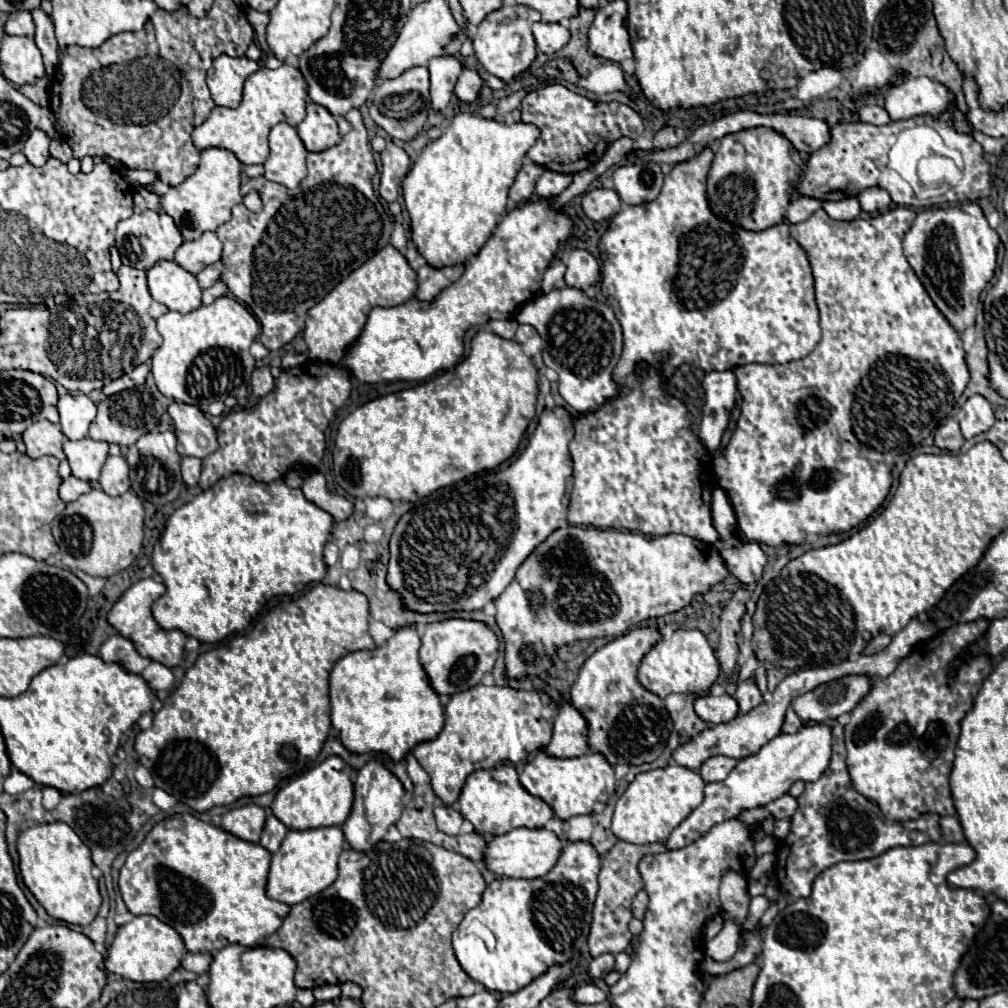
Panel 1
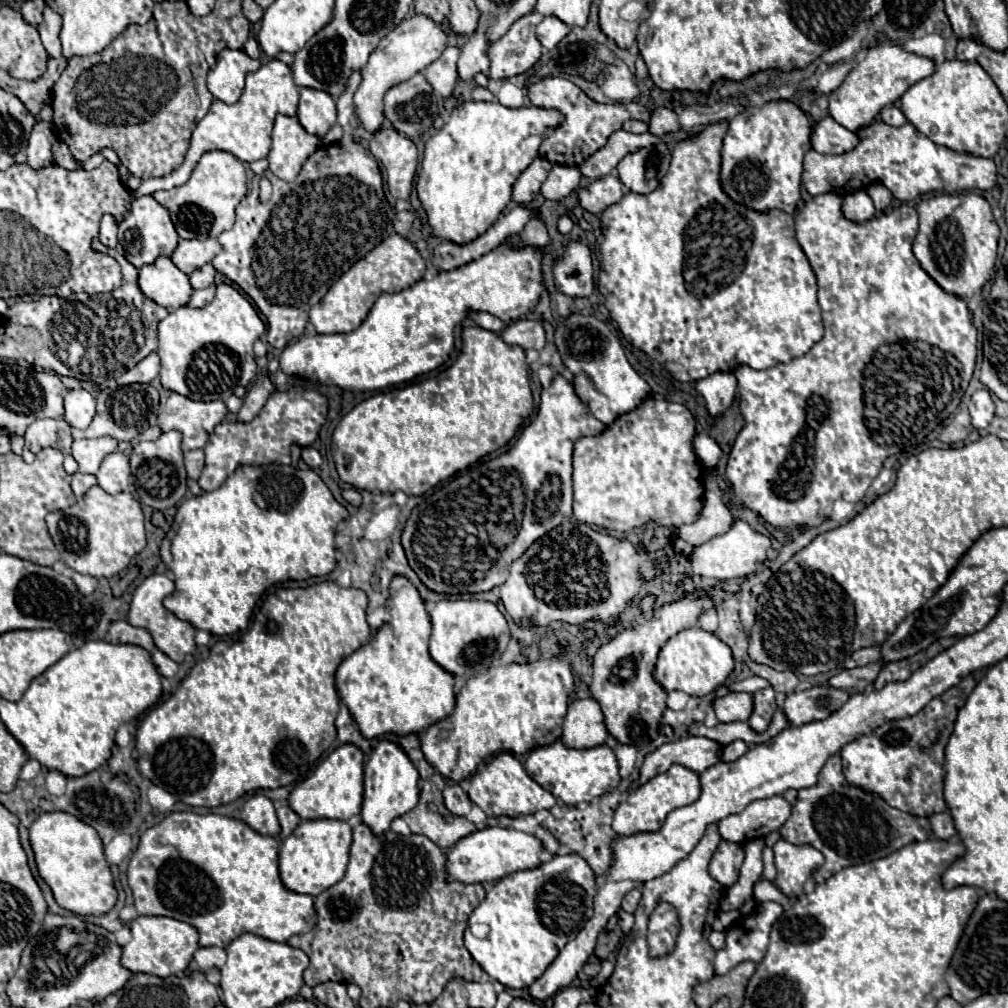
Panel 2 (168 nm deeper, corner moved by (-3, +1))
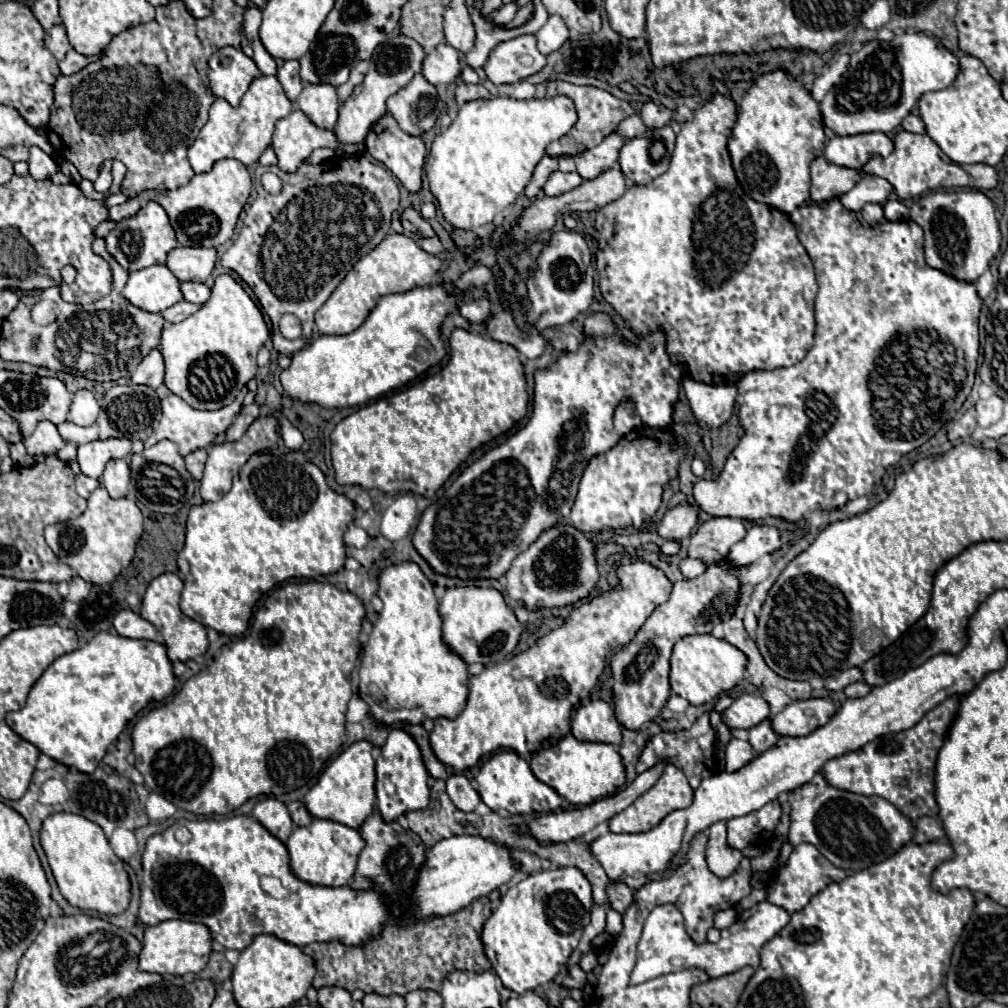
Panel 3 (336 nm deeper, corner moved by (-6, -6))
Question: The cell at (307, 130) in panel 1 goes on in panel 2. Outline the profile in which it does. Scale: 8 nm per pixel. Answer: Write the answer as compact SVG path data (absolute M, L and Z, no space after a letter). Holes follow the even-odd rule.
M302 87L298 103L298 119L304 129L320 139L336 123L336 101L330 93L320 89Z

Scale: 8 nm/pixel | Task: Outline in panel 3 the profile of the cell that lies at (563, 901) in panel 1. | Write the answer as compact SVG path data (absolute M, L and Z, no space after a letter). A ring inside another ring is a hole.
M579 868L533 872L511 886L501 896L501 902L493 908L493 914L485 920L479 934L485 956L503 986L523 994L555 980L577 946L583 928L589 924L591 908L591 884L587 884Z

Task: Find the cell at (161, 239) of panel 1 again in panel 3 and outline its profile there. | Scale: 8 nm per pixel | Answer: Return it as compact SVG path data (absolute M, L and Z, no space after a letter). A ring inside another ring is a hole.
M149 202L145 208L141 208L133 218L117 222L117 228L111 232L119 240L117 248L125 254L129 262L129 270L141 270L153 264L165 264L167 254L179 246L175 232L169 224L169 216L157 202Z

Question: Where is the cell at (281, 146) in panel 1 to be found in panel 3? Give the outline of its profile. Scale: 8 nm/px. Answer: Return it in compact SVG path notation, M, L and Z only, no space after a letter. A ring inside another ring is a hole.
M293 110L289 116L277 120L273 134L273 150L279 160L279 168L287 174L297 172L297 168L311 156L313 150L329 146L333 150L343 150L345 154L363 152L363 144L343 144L337 140L335 132L317 128L301 110Z

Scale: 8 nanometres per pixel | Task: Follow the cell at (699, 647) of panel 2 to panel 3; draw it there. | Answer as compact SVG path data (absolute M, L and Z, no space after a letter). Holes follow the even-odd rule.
M711 634L685 636L675 644L671 654L671 674L669 674L671 692L683 696L695 706L711 702L721 692L731 690L743 680L745 664L747 664L745 654L725 640L713 638Z

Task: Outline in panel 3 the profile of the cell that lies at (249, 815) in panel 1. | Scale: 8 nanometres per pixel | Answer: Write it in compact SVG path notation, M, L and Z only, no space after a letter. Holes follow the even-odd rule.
M267 797L259 800L255 804L251 816L281 842L287 842L287 838L291 836L291 832L295 828L291 822L291 816L287 812L287 806L283 802L279 802L277 798Z

